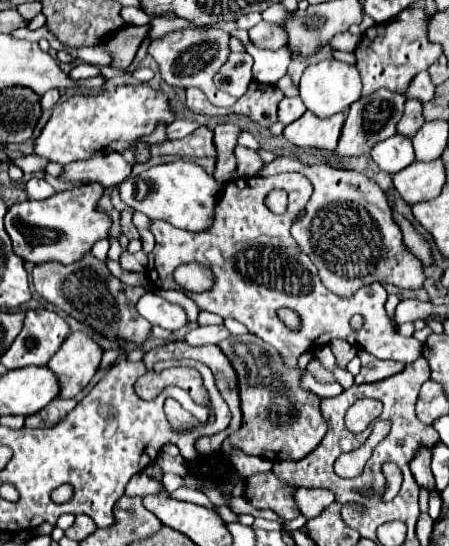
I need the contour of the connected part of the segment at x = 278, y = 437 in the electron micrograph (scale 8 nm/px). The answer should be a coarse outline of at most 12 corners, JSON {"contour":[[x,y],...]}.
{"contour":[[254,334],[220,348],[238,372],[242,428],[224,440],[272,462],[322,442],[320,396]]}

